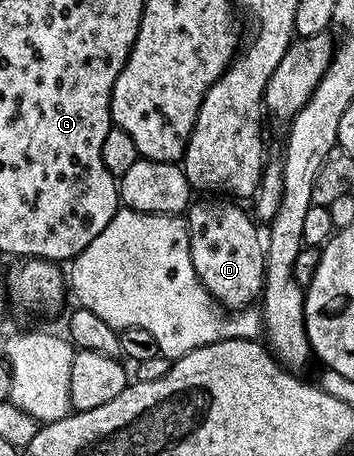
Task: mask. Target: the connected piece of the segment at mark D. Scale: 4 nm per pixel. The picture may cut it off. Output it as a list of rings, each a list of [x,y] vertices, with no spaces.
[[[205,199],[209,200],[194,201],[185,214],[194,270],[216,303],[231,308],[229,310],[248,307],[256,301],[263,288],[266,253],[261,232],[259,236],[256,221],[233,204],[234,201]]]

